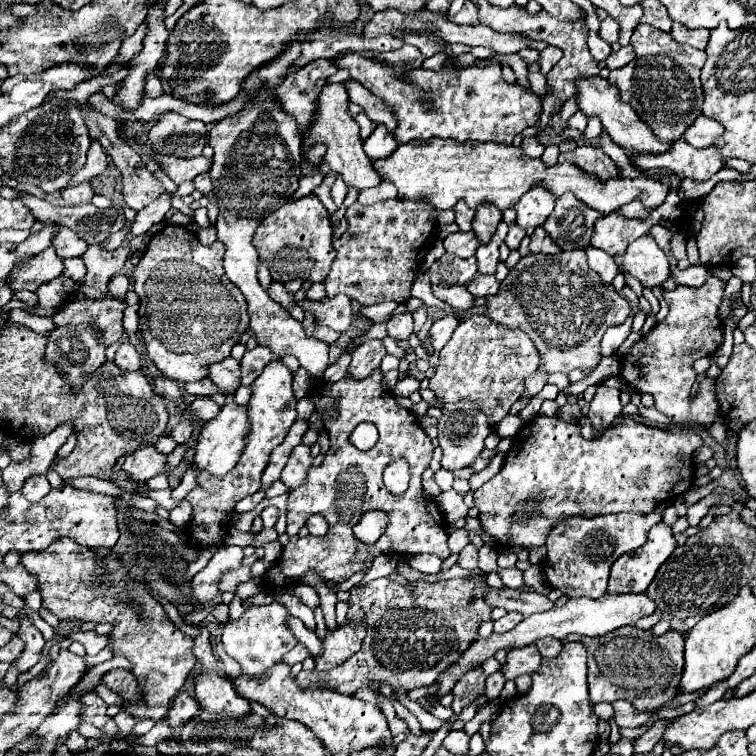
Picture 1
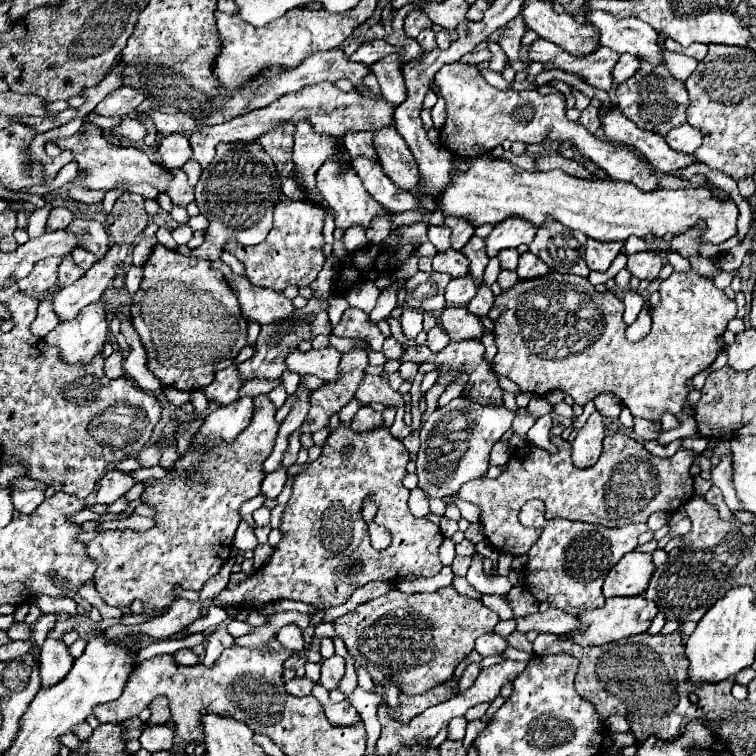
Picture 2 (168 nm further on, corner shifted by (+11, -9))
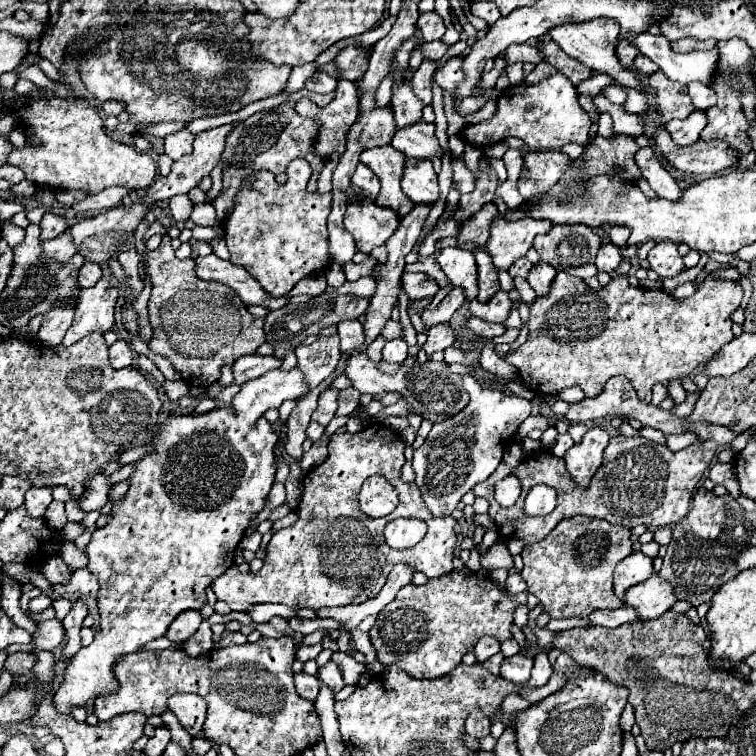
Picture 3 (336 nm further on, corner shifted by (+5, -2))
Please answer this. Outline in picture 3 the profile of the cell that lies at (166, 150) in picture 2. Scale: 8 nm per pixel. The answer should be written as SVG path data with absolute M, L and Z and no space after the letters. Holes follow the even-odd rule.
M183 129L179 133L173 133L173 135L167 135L165 137L165 153L173 161L177 161L179 157L185 157L185 155L191 155L193 139L195 139L195 135L187 129Z

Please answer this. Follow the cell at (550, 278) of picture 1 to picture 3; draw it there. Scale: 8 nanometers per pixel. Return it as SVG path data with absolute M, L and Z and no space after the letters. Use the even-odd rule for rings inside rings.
M561 271L561 273L557 273L557 277L555 277L555 281L553 281L551 293L549 293L547 297L543 297L543 301L537 299L537 301L531 305L531 319L529 319L529 337L527 337L527 341L525 341L519 349L515 349L513 353L507 353L505 361L511 363L513 367L517 367L517 373L519 373L519 377L521 377L521 381L523 381L523 385L525 385L527 389L531 389L531 391L535 391L535 393L541 393L541 395L555 395L555 393L559 393L561 389L567 389L567 387L575 387L575 385L577 385L577 387L583 389L583 393L585 393L587 397L597 397L597 395L603 391L605 383L607 383L611 377L615 377L615 375L625 375L625 377L629 377L629 381L633 383L633 387L635 387L635 391L637 391L637 395L639 395L639 399L641 399L643 403L651 403L651 387L653 387L655 383L663 383L663 385L665 385L665 383L671 383L675 377L679 377L679 379L687 377L689 373L697 371L697 369L703 367L707 361L711 361L711 359L715 357L715 353L717 353L723 345L733 339L733 333L731 333L731 325L733 325L733 323L731 323L729 315L739 307L741 297L743 297L743 289L741 289L741 285L739 285L737 281L717 281L717 279L713 279L713 275L707 275L707 279L703 281L701 287L697 287L697 293L695 293L693 297L683 299L683 301L677 301L677 299L673 299L671 295L667 295L667 293L663 293L663 291L659 291L659 289L651 289L651 291L647 289L647 293L645 293L643 289L633 289L633 287L629 287L627 277L613 279L607 287L595 291L595 289L587 287L579 277L573 277L573 275L567 275L567 273Z

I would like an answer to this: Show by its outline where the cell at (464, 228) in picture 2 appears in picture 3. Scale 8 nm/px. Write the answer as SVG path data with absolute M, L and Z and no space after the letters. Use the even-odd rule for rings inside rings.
M495 201L485 203L479 213L475 213L467 219L467 225L463 225L463 233L457 239L457 243L473 241L473 243L479 243L483 247L489 239L489 229L491 229L491 223L497 215L499 215L499 211L497 211Z

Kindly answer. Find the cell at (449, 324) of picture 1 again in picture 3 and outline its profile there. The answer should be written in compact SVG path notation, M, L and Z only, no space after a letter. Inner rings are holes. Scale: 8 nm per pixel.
M435 325L431 331L427 331L427 341L423 345L425 353L431 357L435 351L443 351L453 343L453 329L449 325Z

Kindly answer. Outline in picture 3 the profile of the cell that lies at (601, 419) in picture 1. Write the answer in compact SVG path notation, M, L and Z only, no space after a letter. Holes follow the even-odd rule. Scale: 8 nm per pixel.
M591 427L579 445L573 445L565 453L565 465L569 477L579 487L589 487L591 477L601 465L603 451L609 443L609 433L601 427Z

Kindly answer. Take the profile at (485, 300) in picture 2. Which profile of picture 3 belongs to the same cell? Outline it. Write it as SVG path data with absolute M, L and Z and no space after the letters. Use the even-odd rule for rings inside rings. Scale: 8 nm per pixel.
M499 291L487 305L481 305L477 299L473 299L469 303L471 315L491 321L491 323L505 323L511 313L511 307L513 307L513 301L509 299L509 295L505 291Z

